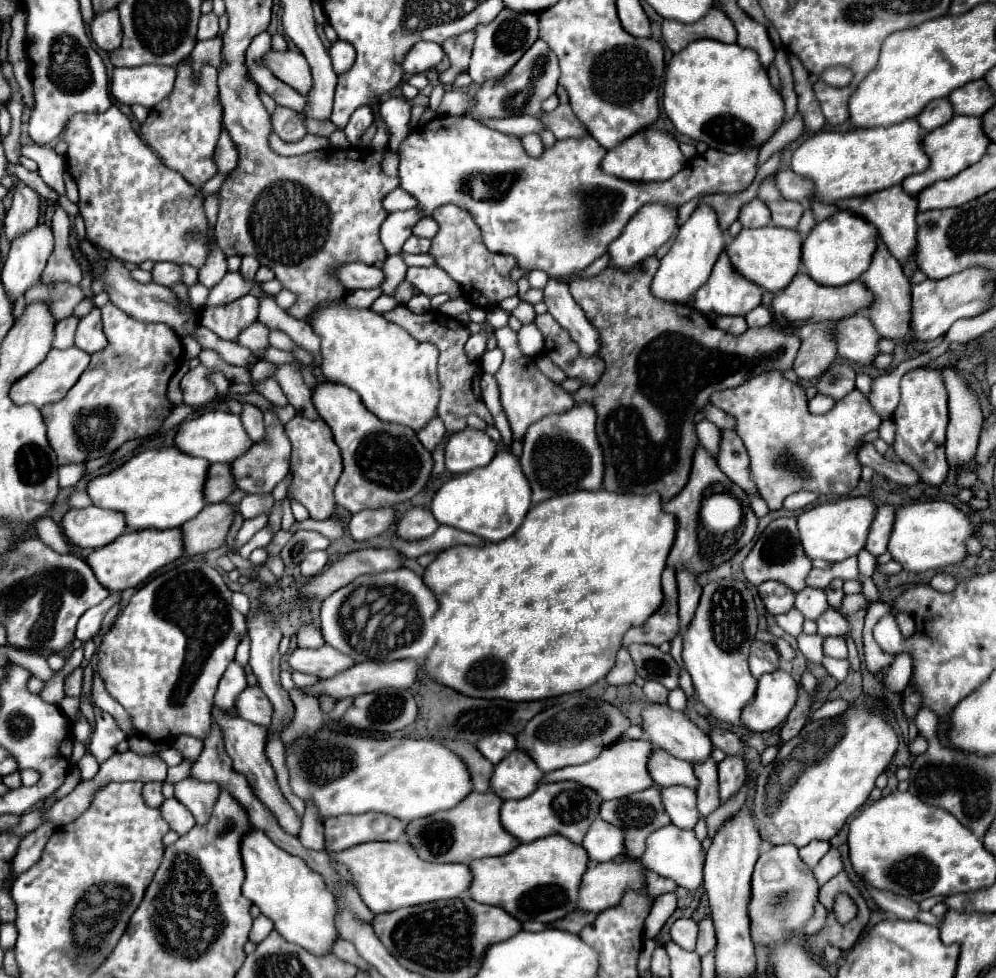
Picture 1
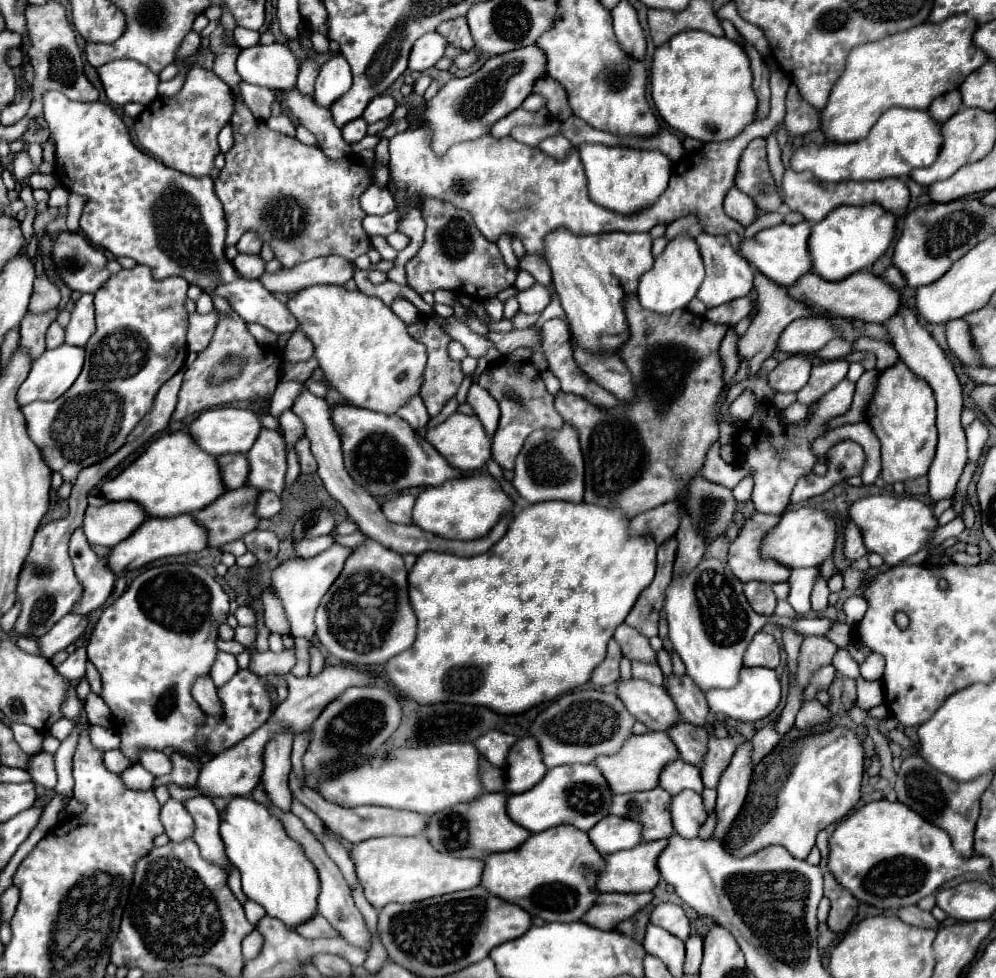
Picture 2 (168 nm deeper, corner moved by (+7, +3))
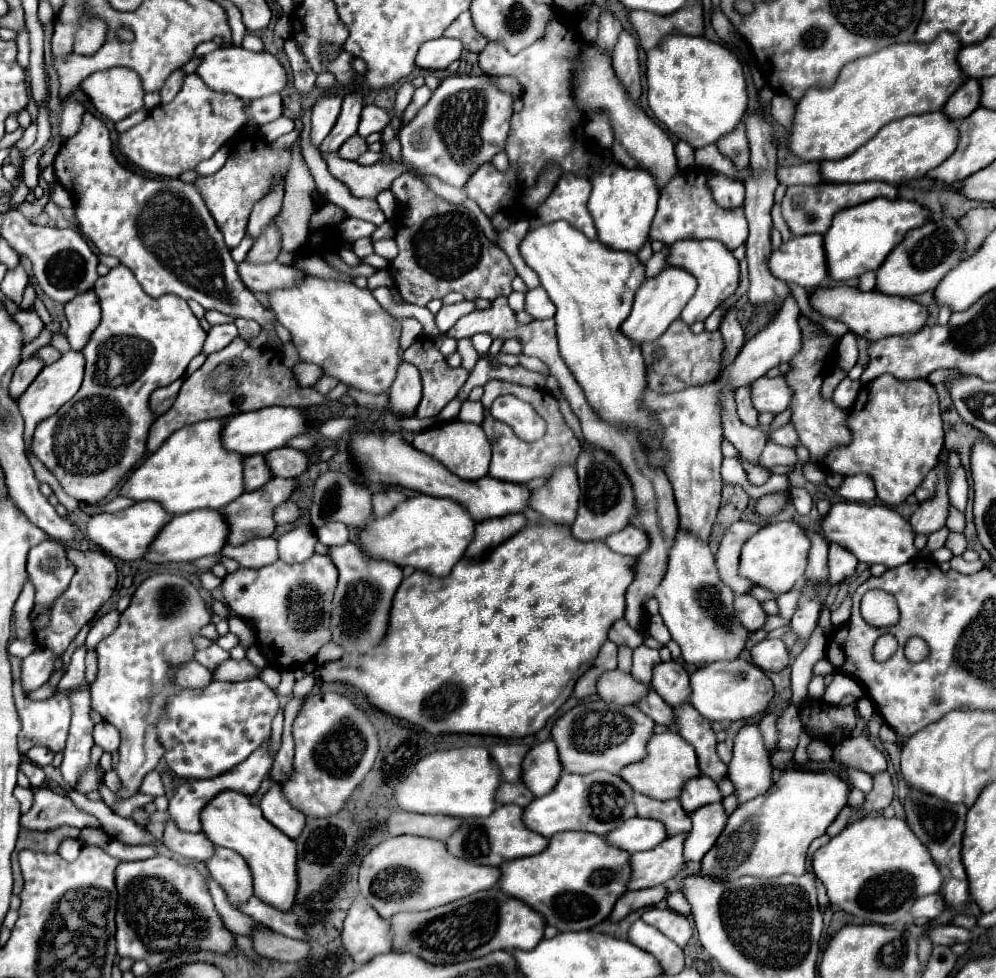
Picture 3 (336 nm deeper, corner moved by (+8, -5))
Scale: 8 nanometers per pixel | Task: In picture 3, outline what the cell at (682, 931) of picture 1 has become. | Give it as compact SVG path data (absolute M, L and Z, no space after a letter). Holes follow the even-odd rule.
M652 907L642 915L642 921L648 923L648 925L654 925L656 929L660 929L678 947L684 947L688 943L688 939L692 937L692 927L690 927L688 919L684 915L672 911L672 909Z

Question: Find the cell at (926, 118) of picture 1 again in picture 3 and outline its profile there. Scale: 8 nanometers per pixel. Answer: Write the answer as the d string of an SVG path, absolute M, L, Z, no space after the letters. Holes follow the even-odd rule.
M966 79L956 93L948 99L944 113L952 119L964 119L972 111L980 107L980 81L978 79Z

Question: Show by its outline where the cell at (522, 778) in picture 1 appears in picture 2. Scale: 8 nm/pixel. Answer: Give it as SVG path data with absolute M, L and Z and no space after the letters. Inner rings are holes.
M523 737L511 747L503 769L507 771L507 793L523 793L531 789L547 771L533 737Z

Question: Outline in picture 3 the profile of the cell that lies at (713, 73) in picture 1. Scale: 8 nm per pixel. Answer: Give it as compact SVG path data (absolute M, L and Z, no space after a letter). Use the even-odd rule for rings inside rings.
M670 35L664 37L654 49L646 51L646 83L648 83L648 105L654 117L664 123L670 133L690 143L694 149L716 143L724 133L732 131L744 117L748 105L746 79L736 55L726 45L708 41L706 37Z

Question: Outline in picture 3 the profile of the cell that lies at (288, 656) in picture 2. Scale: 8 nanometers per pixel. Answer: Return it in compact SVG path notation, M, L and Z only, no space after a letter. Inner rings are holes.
M226 659L212 673L212 681L246 681L260 675L262 669L254 667L248 659Z

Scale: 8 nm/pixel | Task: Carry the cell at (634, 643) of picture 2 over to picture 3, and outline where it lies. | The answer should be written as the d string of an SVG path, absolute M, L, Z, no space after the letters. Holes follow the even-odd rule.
M624 619L614 621L614 625L608 631L608 639L614 641L616 645L628 645L630 649L642 645L642 641L644 641L644 637L634 627L630 627Z

